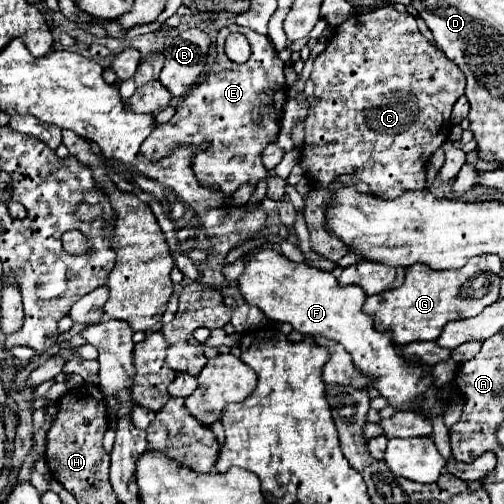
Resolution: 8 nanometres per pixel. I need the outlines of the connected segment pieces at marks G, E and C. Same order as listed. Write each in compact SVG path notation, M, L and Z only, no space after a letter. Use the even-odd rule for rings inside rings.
M496 255L472 257L462 269L434 271L422 263L406 269L406 281L398 289L372 295L364 303L364 311L374 315L376 331L392 331L396 345L414 341L436 341L446 323L476 317L484 307L498 299L502 259Z
M228 25L220 29L216 37L216 49L218 57L208 71L208 75L202 79L202 83L188 93L178 105L174 117L158 125L150 137L142 143L144 155L150 161L160 161L172 153L174 147L180 145L192 145L198 147L202 141L210 141L212 147L208 151L196 149L192 159L192 169L196 179L206 185L208 189L220 189L220 193L230 195L240 185L250 183L256 185L266 177L266 167L262 165L262 149L278 139L280 133L280 121L284 115L284 103L286 103L286 79L284 79L284 61L278 57L276 49L268 35L254 33L248 27L240 25ZM230 33L242 33L248 39L252 55L246 63L238 65L232 63L224 55L224 41Z
M378 7L370 13L352 15L336 27L326 49L316 57L314 71L314 105L306 117L306 139L302 149L302 167L314 181L314 191L306 199L306 225L310 231L310 245L322 259L338 263L348 247L326 229L324 205L332 191L328 189L340 175L352 175L372 187L374 197L394 199L400 193L426 187L424 167L432 153L450 137L452 105L464 95L464 73L434 47L418 29L416 19L406 11L392 7Z

